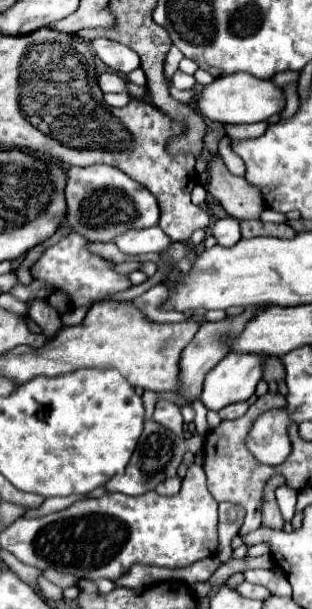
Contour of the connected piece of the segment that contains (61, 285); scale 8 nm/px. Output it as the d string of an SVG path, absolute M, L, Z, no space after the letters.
M77 232L65 236L59 244L47 248L41 254L41 258L31 268L31 276L35 280L49 284L53 290L65 292L69 296L69 300L73 302L73 306L87 306L87 308L133 286L129 276L115 272L113 262L101 258L99 254L89 252L87 244L89 244L89 240Z

